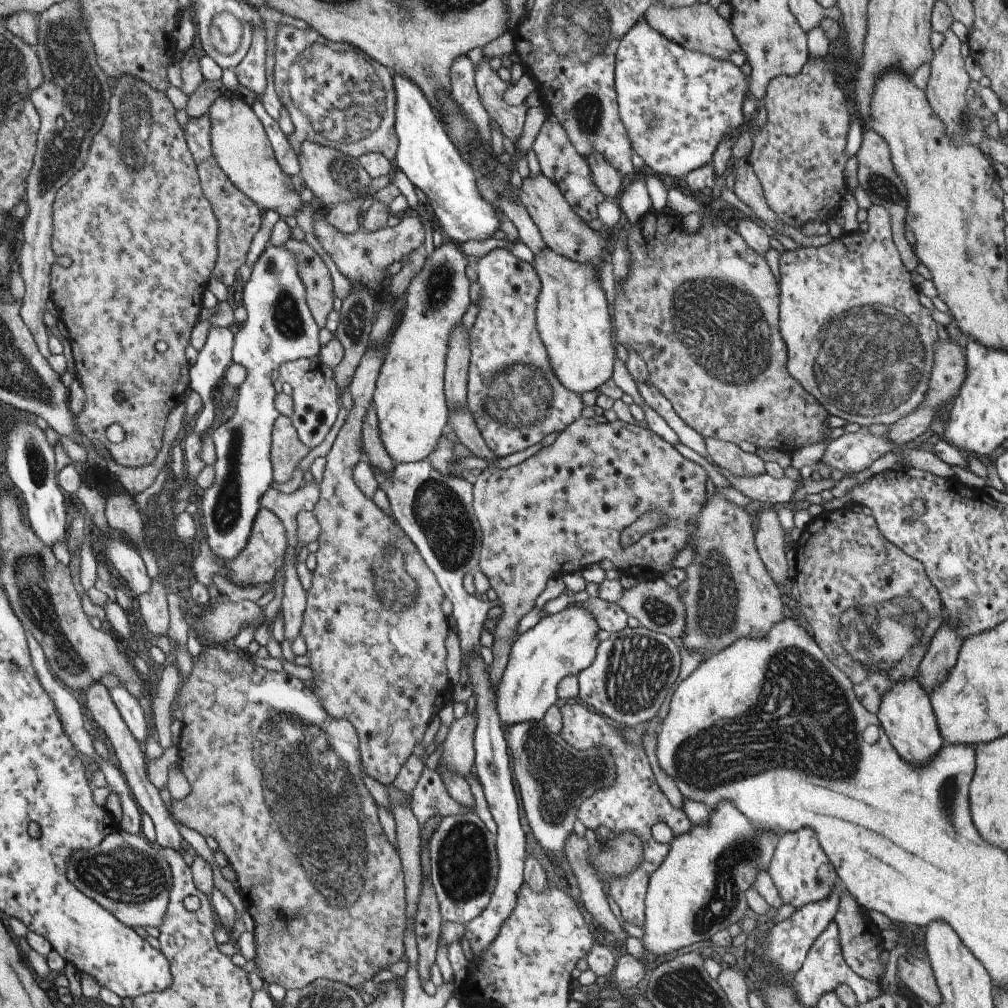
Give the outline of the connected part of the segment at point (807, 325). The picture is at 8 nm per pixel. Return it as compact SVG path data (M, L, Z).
M872 205L867 210L868 230L863 232L844 233L831 243L820 247L800 247L795 250L784 250L779 259L780 271L780 304L779 304L779 329L787 346L788 372L798 381L806 392L812 394L820 402L830 416L840 416L848 423L856 422L863 427L872 424L893 425L902 416L914 412L926 398L930 371L934 366L934 344L936 344L937 325L932 318L931 311L924 307L918 297L919 288L912 282L908 268L904 266L900 252L893 241L892 223L890 213L880 205Z

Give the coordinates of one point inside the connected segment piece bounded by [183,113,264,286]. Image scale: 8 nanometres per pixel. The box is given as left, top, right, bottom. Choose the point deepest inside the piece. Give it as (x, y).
(239, 218)

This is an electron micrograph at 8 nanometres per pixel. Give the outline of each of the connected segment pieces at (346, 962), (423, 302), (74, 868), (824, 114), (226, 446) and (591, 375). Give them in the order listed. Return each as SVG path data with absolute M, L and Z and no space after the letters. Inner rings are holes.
M203 643L202 654L192 658L192 670L190 676L181 682L181 688L177 695L177 702L182 713L182 734L178 742L178 765L184 776L188 779L192 790L184 800L173 800L168 811L174 816L175 822L180 822L198 831L204 838L214 838L218 843L218 849L222 850L228 859L229 865L236 873L239 894L242 895L245 908L251 914L255 922L254 944L256 948L257 974L264 980L266 985L278 984L285 990L304 988L308 983L316 979L330 979L343 982L360 992L364 990L364 983L373 980L380 971L388 970L391 964L399 960L405 960L404 954L404 929L407 917L405 899L405 878L398 856L397 849L388 840L386 833L378 816L378 805L372 794L368 792L364 784L364 772L361 765L361 754L359 751L359 738L356 728L345 719L335 719L326 712L320 699L306 683L285 671L268 671L256 666L252 660L242 657L234 650L226 649L225 646ZM272 906L280 908L294 908L294 914L300 914L306 918L306 942L296 940L296 950L288 954L286 942L282 938L272 938L270 930L270 910L276 910Z
M452 240L444 241L439 248L434 248L431 255L425 256L420 272L408 284L402 320L392 335L392 340L386 344L387 353L384 354L384 362L376 379L373 407L376 409L382 444L396 464L415 463L427 459L446 432L449 408L445 399L444 375L448 338L450 332L456 326L460 326L468 306L472 305L469 295L471 282L466 275L466 267L470 264L460 247Z
M122 829L108 834L96 848L74 850L66 862L66 878L130 928L158 928L162 924L173 884L170 865L160 846Z
M808 56L803 70L796 76L778 75L769 82L762 103L767 112L765 125L751 133L752 149L746 156L756 176L760 179L766 204L783 224L799 228L810 220L828 222L840 215L839 205L847 194L844 182L846 167L846 141L850 128L850 110L840 88L835 64L827 56L817 59Z
M267 244L258 258L252 274L243 288L243 305L246 308L246 322L240 326L234 336L232 348L233 362L242 364L246 368L246 380L237 387L238 402L234 416L212 428L212 438L215 446L216 460L214 461L214 484L210 490L203 490L195 494L198 503L199 514L204 518L207 542L214 554L222 560L232 561L244 550L248 542L254 520L260 512L260 498L270 488L273 482L273 470L271 461L272 428L278 418L279 412L274 406L276 391L274 382L280 379L280 366L284 362L300 360L301 358L316 358L321 349L318 338L319 328L306 304L304 294L306 288L302 279L298 276L298 262L292 252L288 252L283 246Z
M548 246L544 252L534 254L532 262L536 274L540 279L540 294L537 298L536 306L536 328L542 344L546 348L550 366L560 380L560 384L574 392L582 394L588 390L596 390L604 384L611 376L614 370L616 359L616 350L612 342L612 325L610 324L610 314L608 312L608 303L606 292L602 288L600 276L596 274L596 268L590 262L574 262L570 258L564 258L550 250Z

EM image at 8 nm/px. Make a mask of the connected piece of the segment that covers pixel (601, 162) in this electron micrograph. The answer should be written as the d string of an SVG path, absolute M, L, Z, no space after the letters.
M598 152L585 157L594 180L594 184L600 188L600 192L606 198L617 200L622 190L622 174L610 166L604 156Z

